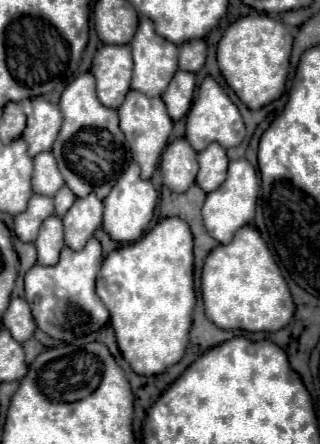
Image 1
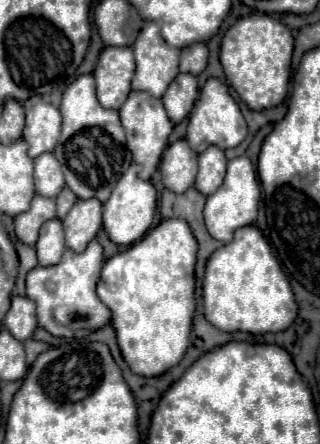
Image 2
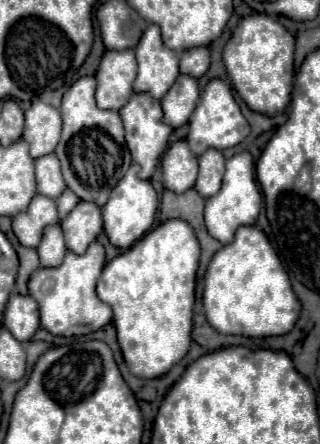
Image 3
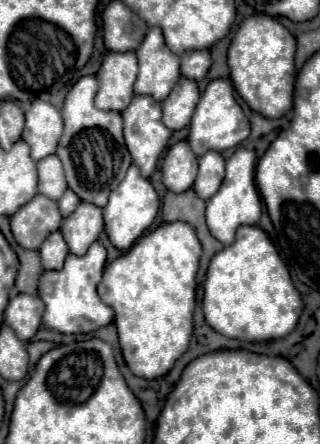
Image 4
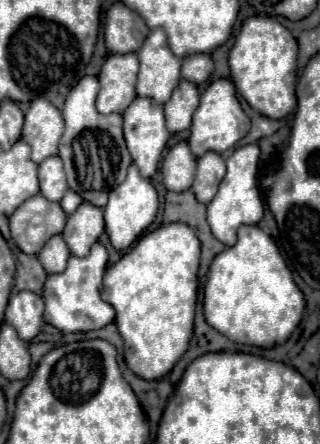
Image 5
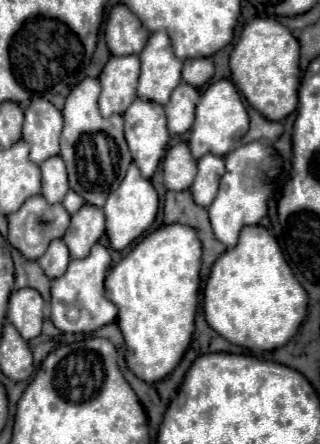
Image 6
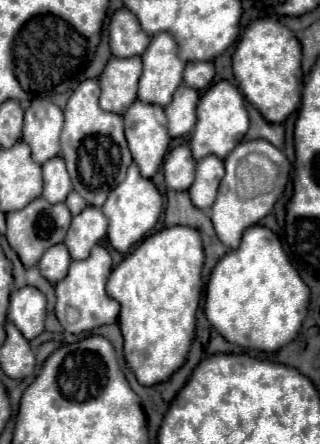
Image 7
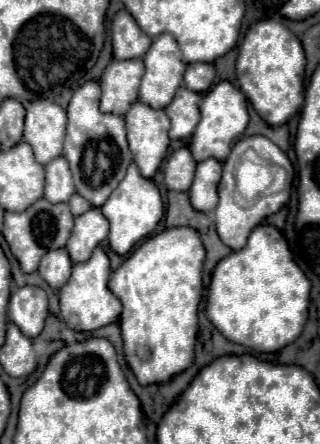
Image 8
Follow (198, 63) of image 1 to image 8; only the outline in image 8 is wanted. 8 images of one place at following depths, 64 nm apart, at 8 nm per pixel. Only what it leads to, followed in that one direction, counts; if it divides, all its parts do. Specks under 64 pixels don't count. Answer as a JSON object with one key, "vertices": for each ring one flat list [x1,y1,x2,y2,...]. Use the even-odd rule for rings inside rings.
{"vertices":[[188,64,184,74,184,86,192,88,194,92,206,92,214,82,214,66,212,64]]}

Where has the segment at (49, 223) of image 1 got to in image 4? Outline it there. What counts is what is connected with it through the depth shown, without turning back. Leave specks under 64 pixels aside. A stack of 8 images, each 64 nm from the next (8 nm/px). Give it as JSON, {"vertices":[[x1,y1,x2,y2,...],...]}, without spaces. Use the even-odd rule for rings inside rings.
{"vertices":[[60,230,50,232,48,238,42,242,40,246,40,258,42,258,42,266,44,270,56,270,62,268,64,264,64,256,68,254,68,246,60,234]]}

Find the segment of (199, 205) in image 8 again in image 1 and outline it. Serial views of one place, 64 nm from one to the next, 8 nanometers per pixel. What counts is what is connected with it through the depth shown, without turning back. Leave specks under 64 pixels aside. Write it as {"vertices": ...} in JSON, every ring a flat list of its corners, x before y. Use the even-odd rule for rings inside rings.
{"vertices":[[208,144,208,148,198,154,197,161,200,170,196,176,196,183,204,192,212,192,212,188,218,188,226,180,228,156,220,144]]}

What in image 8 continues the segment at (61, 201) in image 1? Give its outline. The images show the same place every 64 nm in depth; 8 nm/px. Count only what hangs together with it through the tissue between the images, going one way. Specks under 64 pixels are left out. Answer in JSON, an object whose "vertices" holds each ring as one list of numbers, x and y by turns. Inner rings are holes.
{"vertices":[[72,194,72,198,68,200,68,206,70,206,70,212,74,216,80,216,84,214,88,208,92,208,92,204,88,204,88,200,84,200,80,194]]}

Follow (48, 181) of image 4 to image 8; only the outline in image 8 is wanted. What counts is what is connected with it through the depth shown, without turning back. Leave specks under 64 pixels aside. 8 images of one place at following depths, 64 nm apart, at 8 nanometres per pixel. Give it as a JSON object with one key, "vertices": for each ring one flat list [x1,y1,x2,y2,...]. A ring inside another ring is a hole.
{"vertices":[[58,156,56,160,48,162,46,166,46,186,44,186,44,198,52,204,68,202,70,196,76,192,72,174,68,168,68,160,64,156]]}

